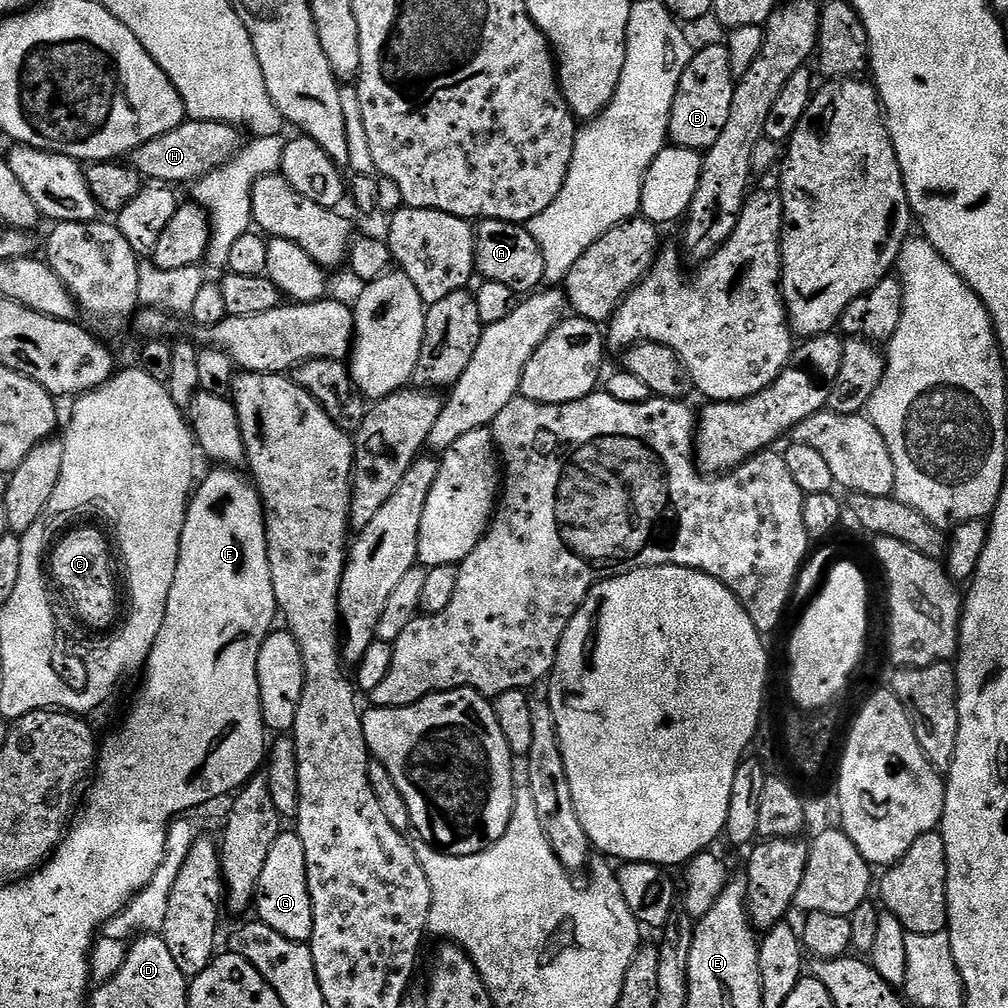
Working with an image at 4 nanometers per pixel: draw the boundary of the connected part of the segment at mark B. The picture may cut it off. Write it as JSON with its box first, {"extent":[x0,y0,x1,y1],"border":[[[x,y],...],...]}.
{"extent":[668,43,736,153],"border":[[[723,43],[708,44],[705,48],[697,47],[692,54],[692,61],[686,66],[682,78],[678,82],[678,90],[674,94],[674,106],[668,119],[668,140],[677,148],[689,148],[698,153],[707,152],[722,135],[730,114],[730,102],[734,102],[736,80],[730,70],[730,54]]]}

